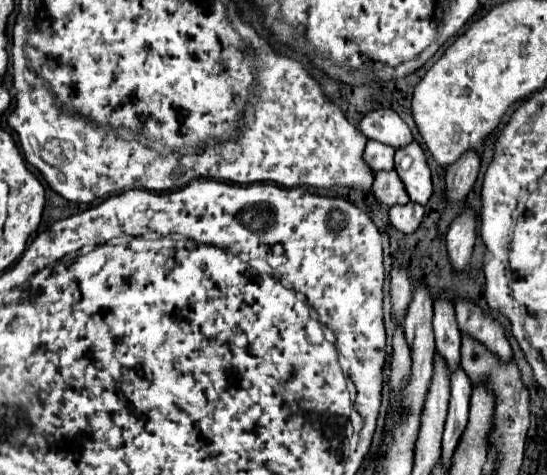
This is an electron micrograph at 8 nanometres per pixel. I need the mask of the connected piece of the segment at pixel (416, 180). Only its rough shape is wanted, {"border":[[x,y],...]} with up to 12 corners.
{"border":[[417,142],[395,152],[411,202],[431,198],[431,170]]}

